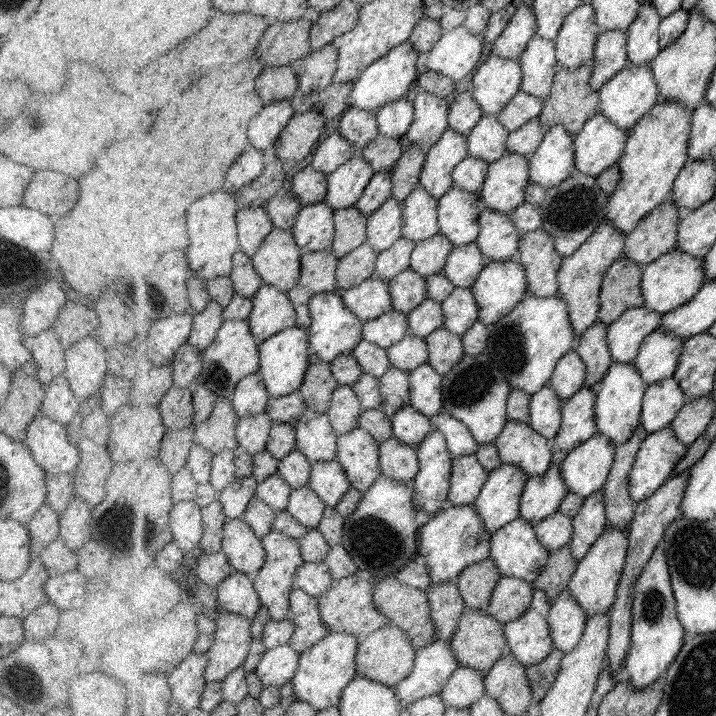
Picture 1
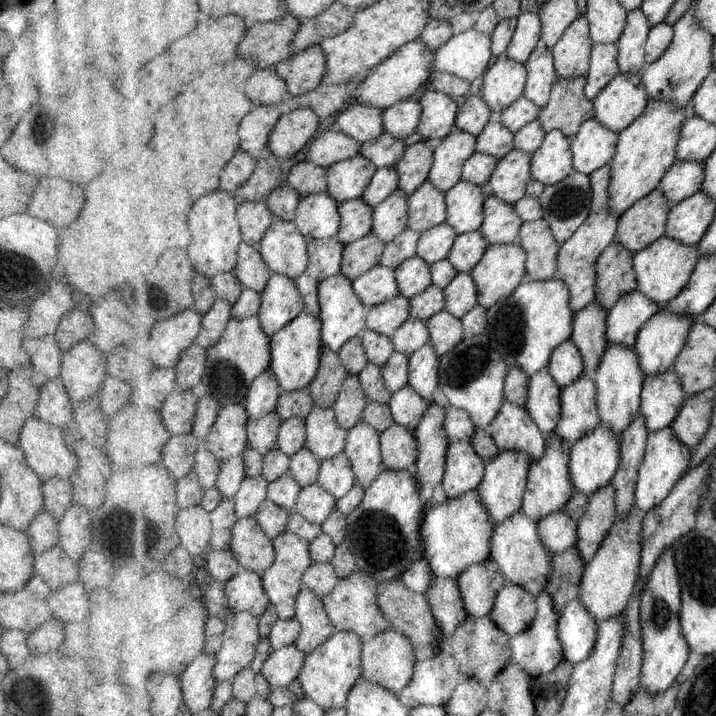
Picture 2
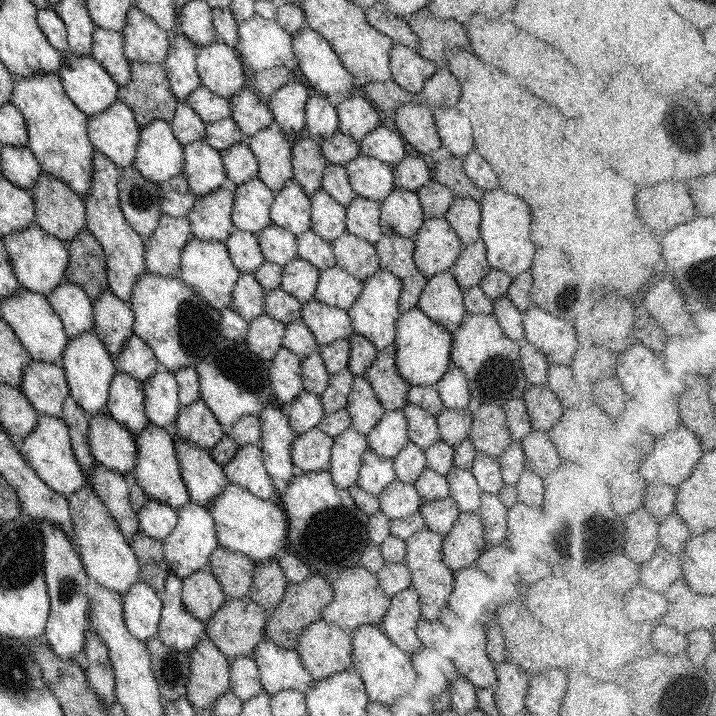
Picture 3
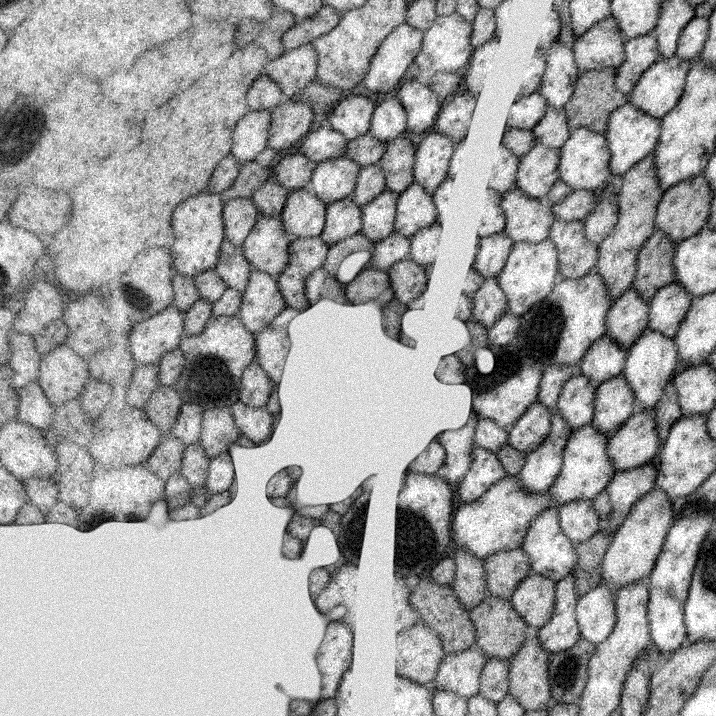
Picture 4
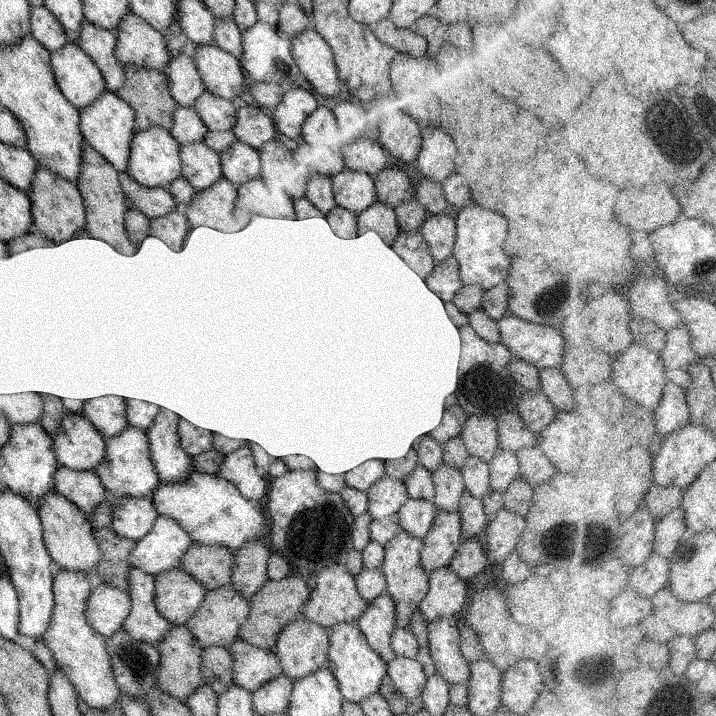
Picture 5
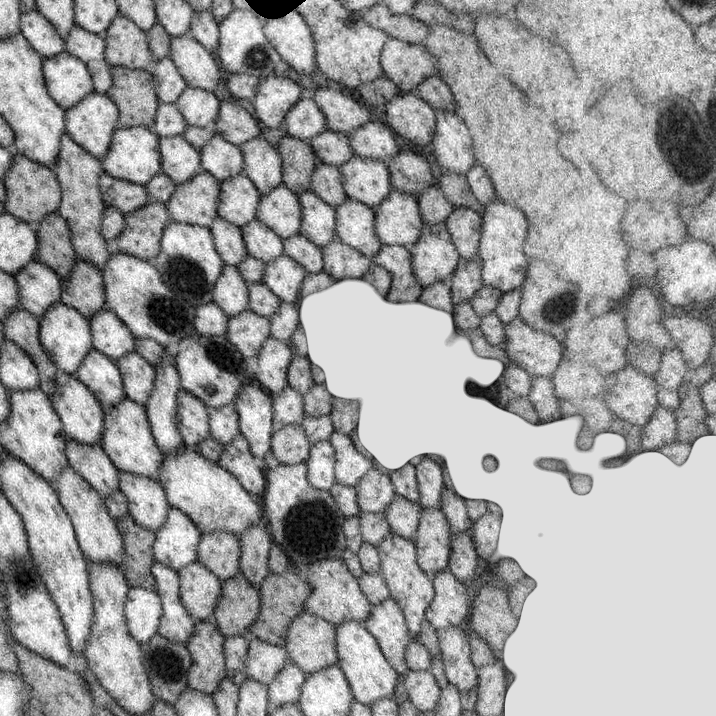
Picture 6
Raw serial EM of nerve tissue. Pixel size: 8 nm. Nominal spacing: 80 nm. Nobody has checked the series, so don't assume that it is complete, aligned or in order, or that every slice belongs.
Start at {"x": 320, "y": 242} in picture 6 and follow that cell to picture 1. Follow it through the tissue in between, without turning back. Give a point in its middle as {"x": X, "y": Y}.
{"x": 385, "y": 227}

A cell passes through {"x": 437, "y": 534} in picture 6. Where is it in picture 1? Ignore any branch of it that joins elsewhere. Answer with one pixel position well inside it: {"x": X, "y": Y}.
{"x": 245, "y": 551}

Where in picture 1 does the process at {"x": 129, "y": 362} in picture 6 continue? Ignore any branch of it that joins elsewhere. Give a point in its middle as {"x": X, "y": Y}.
{"x": 547, "y": 406}

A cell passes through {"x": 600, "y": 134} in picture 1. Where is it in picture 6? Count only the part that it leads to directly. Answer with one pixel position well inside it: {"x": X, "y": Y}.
{"x": 89, "y": 121}

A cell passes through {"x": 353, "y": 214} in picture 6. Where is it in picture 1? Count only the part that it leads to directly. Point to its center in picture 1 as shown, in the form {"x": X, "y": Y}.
{"x": 351, "y": 226}

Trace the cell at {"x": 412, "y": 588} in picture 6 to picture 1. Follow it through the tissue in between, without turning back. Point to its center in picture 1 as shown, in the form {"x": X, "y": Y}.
{"x": 275, "y": 584}

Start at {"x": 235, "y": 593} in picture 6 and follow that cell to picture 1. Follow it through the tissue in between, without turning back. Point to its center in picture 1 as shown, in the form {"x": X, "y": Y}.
{"x": 480, "y": 642}

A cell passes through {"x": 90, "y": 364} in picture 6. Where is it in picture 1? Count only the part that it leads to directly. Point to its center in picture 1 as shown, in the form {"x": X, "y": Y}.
{"x": 580, "y": 424}

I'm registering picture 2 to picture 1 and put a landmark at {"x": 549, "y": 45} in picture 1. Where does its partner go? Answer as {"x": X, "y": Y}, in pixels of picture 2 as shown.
{"x": 547, "y": 56}

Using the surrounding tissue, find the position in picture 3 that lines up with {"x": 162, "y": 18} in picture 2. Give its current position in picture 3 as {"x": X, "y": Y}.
{"x": 552, "y": 17}

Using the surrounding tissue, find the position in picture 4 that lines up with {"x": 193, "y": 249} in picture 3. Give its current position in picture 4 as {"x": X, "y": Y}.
{"x": 541, "y": 256}

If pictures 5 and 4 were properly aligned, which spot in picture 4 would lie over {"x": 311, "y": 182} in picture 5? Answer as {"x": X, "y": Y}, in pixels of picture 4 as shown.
{"x": 381, "y": 174}

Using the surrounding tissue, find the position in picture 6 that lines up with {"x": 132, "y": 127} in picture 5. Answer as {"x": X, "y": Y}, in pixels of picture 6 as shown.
{"x": 120, "y": 126}

